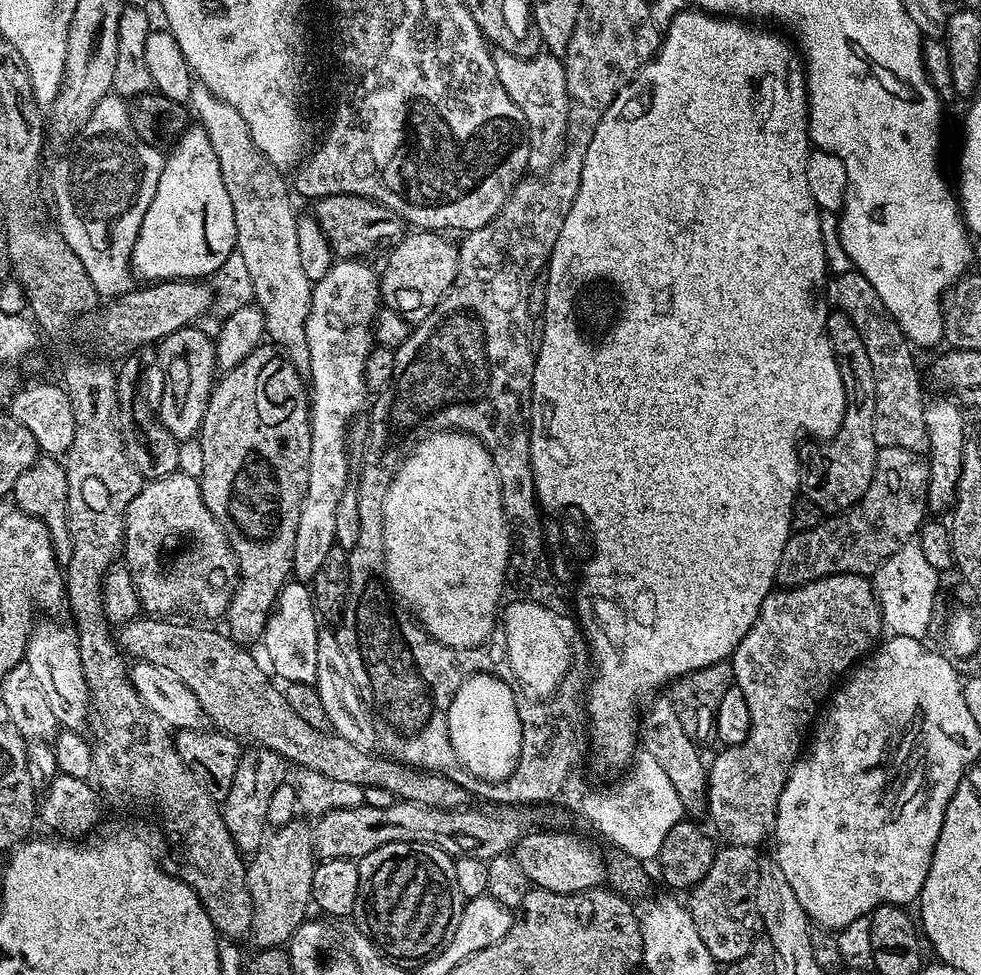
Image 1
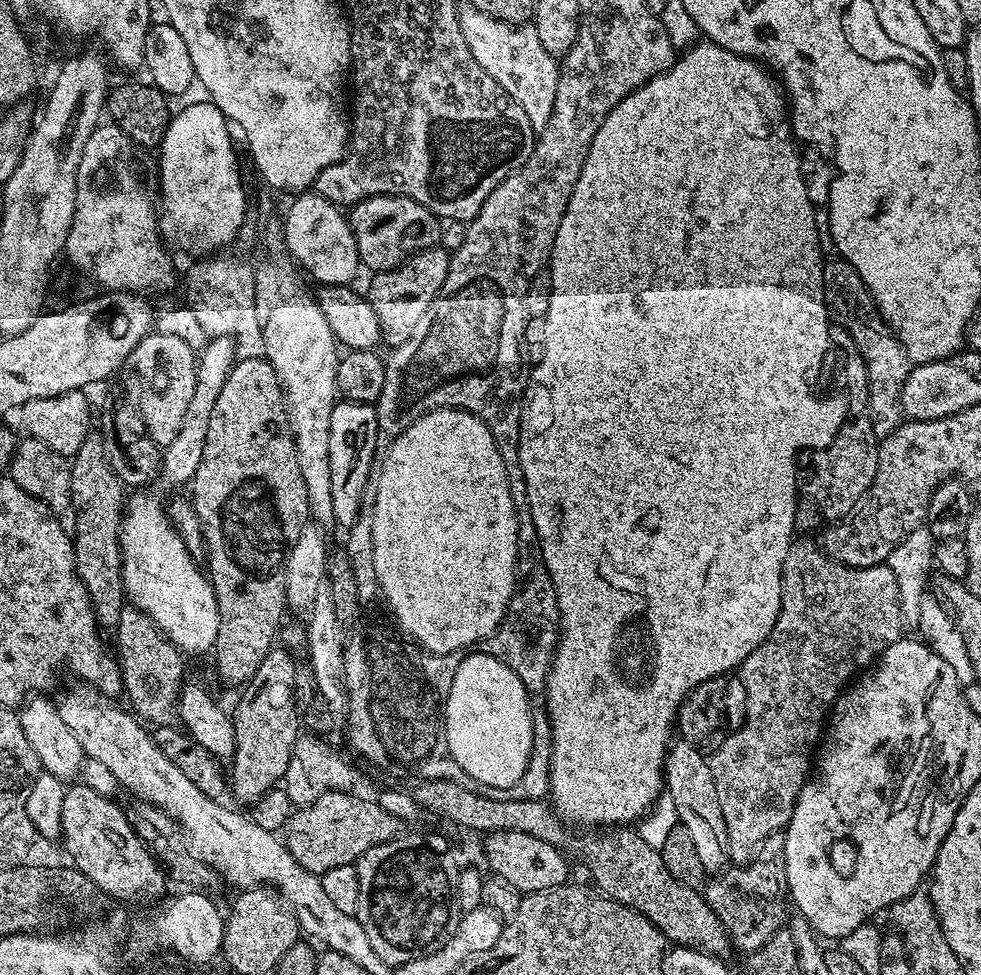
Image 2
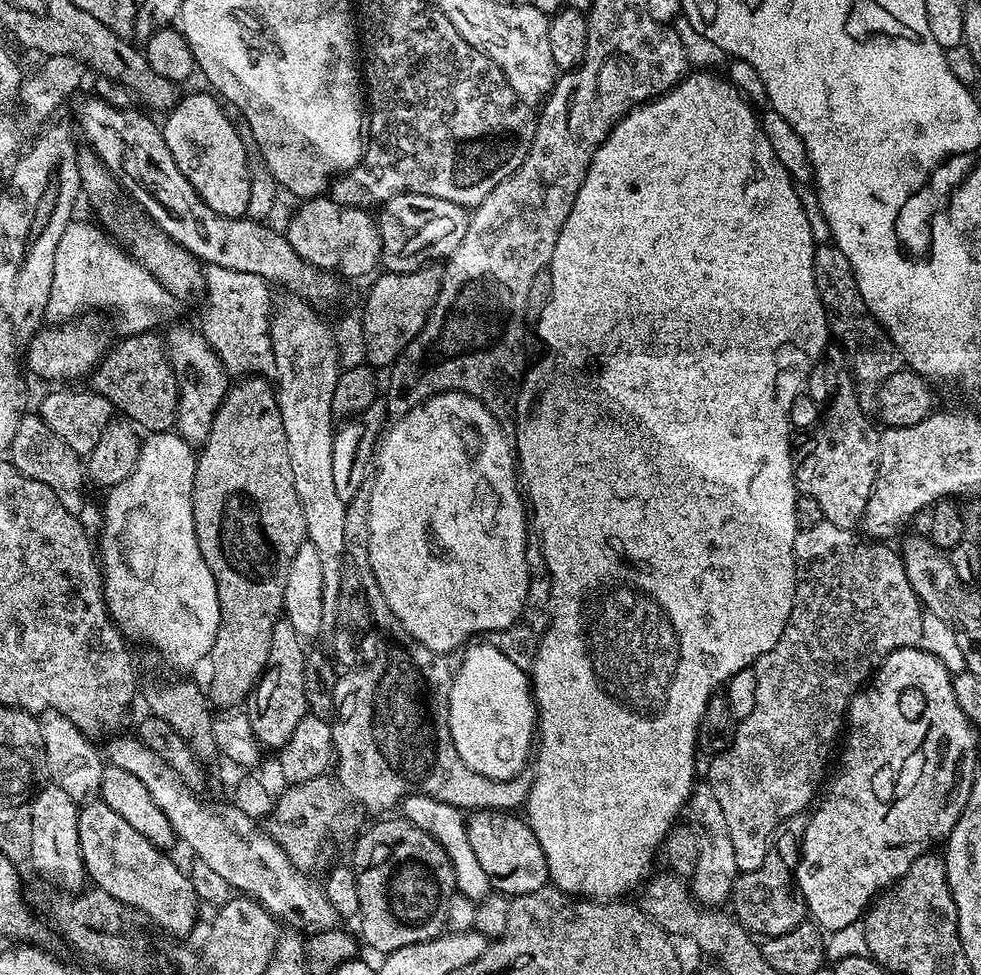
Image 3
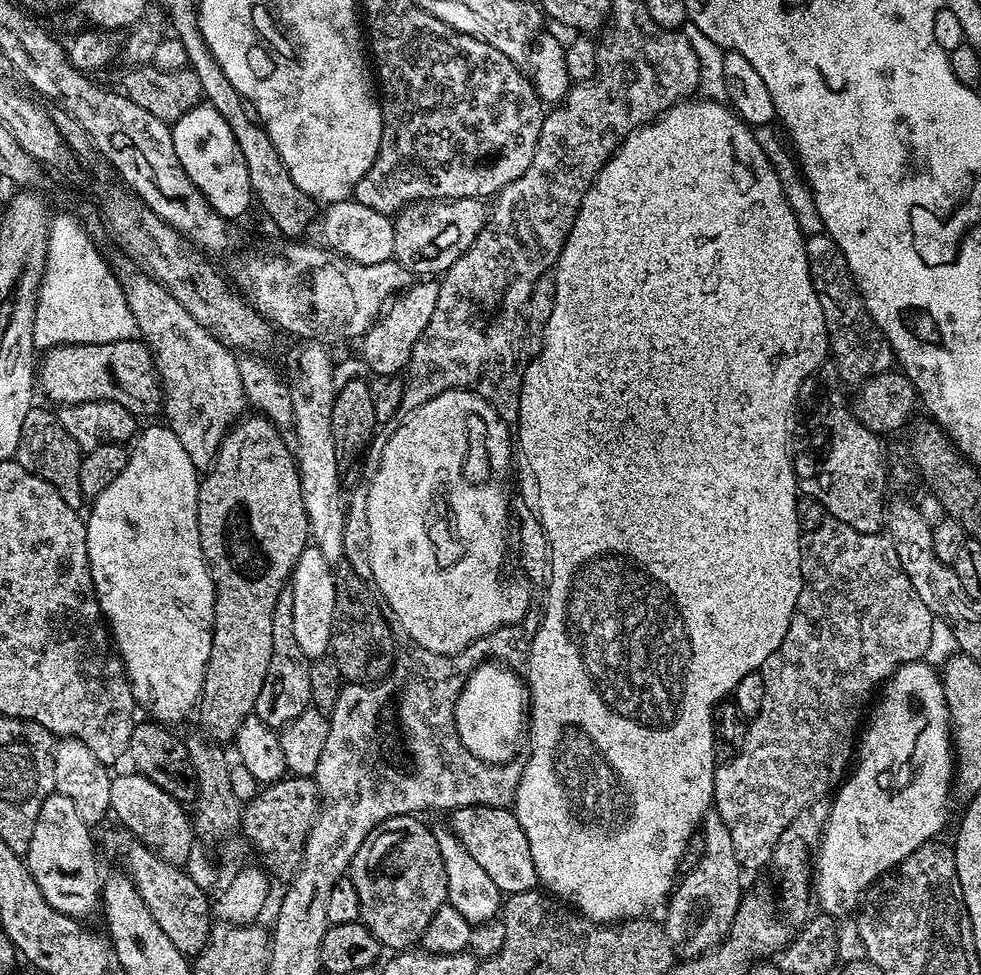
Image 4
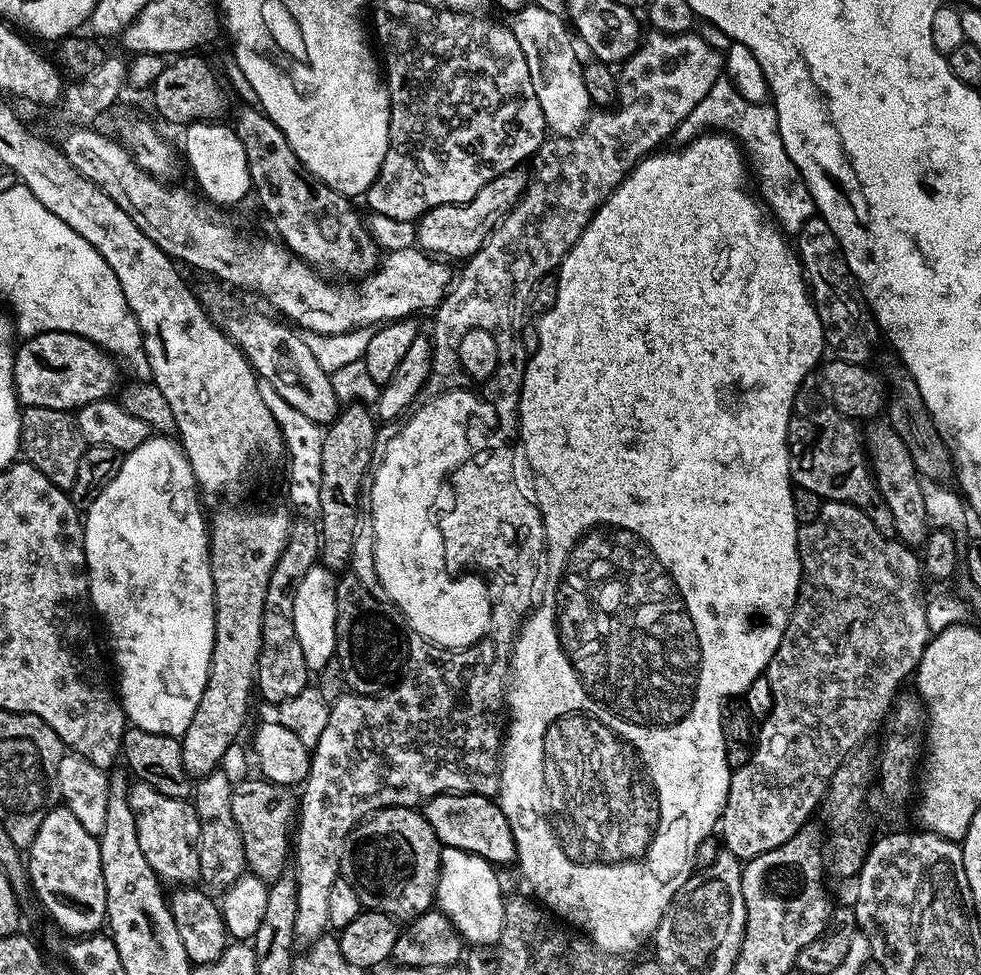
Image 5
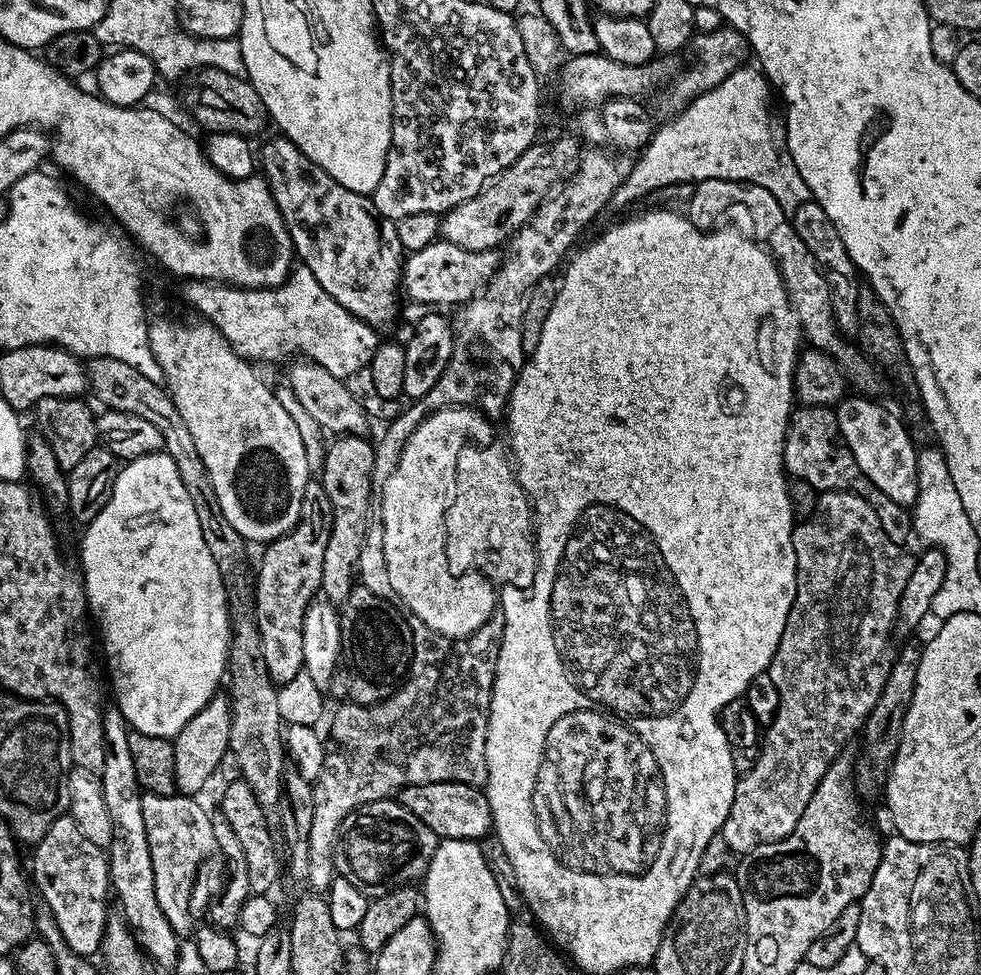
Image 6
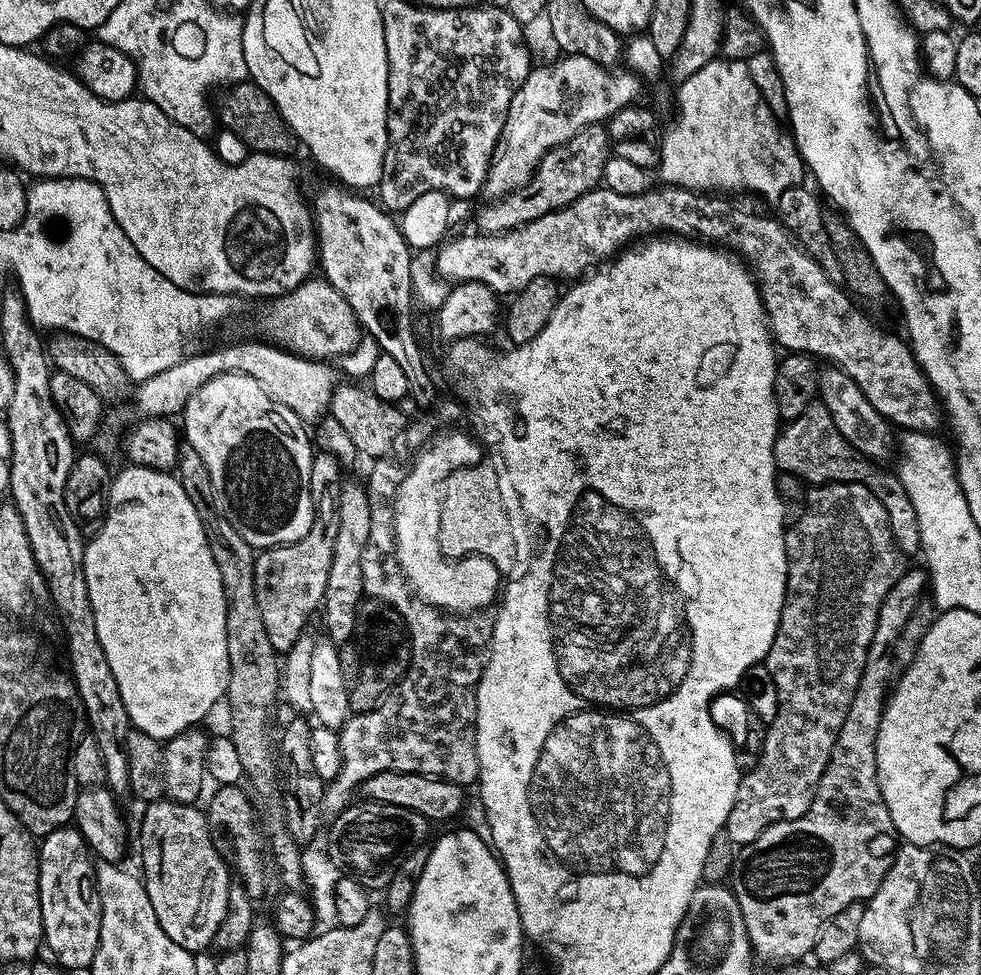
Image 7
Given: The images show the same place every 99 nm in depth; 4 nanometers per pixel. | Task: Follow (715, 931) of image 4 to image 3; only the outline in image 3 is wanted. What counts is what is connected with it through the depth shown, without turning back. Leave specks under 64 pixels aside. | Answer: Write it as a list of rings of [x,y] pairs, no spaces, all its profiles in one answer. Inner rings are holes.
[[[706,783],[695,785],[692,798],[686,805],[686,824],[697,834],[698,862],[690,877],[692,899],[701,906],[724,906],[732,899],[732,887],[738,875],[734,862],[734,845],[730,842],[730,830],[726,830],[726,817],[714,790]]]

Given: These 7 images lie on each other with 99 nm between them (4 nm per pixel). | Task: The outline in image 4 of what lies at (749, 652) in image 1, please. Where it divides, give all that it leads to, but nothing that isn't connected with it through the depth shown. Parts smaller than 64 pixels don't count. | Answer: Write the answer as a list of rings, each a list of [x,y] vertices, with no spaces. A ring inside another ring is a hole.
[[[829,518],[822,526],[818,526],[818,530],[807,533],[800,549],[800,569],[804,585],[800,591],[790,626],[786,630],[786,638],[782,638],[778,650],[774,650],[774,654],[770,654],[770,658],[766,658],[764,667],[760,669],[766,686],[762,710],[757,716],[751,717],[749,724],[752,725],[749,726],[748,733],[744,736],[744,745],[741,746],[740,753],[737,756],[729,755],[717,767],[714,778],[714,794],[712,795],[714,811],[722,818],[722,822],[726,822],[726,830],[730,830],[730,838],[734,841],[734,854],[738,858],[741,869],[744,870],[760,868],[763,864],[767,865],[772,859],[772,852],[776,849],[776,843],[782,830],[786,830],[786,826],[790,826],[790,822],[794,822],[794,818],[798,818],[798,814],[802,814],[802,810],[806,810],[817,800],[827,797],[845,779],[850,768],[850,761],[854,756],[854,745],[857,743],[858,733],[862,728],[860,711],[863,710],[864,703],[868,700],[868,692],[875,693],[884,681],[889,680],[902,665],[924,658],[927,654],[927,647],[930,646],[934,617],[926,606],[926,602],[922,602],[922,598],[910,584],[910,578],[906,578],[906,570],[902,570],[902,562],[898,562],[898,554],[887,535],[862,534],[858,530],[854,530],[854,526],[848,526],[846,522]]]

